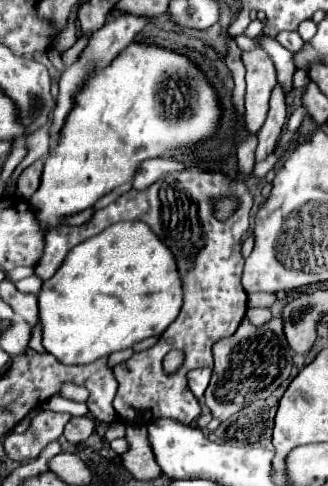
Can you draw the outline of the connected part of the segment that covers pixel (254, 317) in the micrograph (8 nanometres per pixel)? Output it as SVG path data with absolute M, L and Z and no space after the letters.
M248 309L246 317L248 317L248 321L252 325L260 327L260 325L264 325L264 323L268 323L272 319L272 313L270 313L270 309Z

